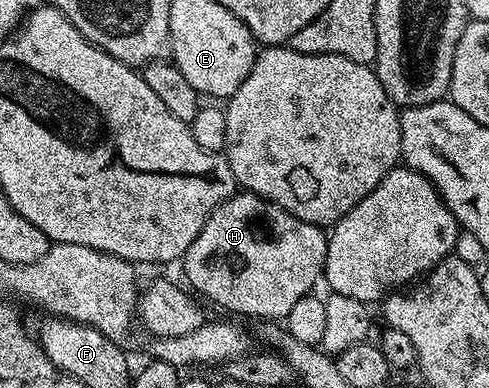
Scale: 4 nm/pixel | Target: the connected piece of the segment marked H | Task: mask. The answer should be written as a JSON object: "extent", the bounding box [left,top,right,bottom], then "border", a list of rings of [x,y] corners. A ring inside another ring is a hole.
{"extent":[181,191,328,319],"border":[[[239,191],[209,214],[197,239],[193,239],[183,254],[181,266],[187,272],[186,284],[200,298],[208,297],[213,304],[231,313],[240,313],[243,317],[283,319],[293,308],[293,303],[297,303],[297,299],[308,296],[314,290],[311,288],[320,284],[327,254],[327,239],[328,234],[320,226],[297,219],[280,205],[274,205],[256,193]]]}

